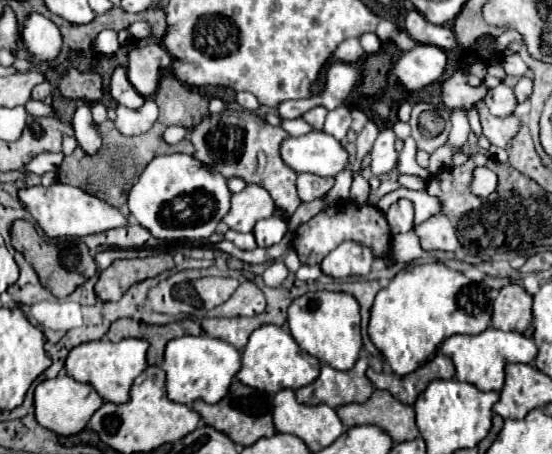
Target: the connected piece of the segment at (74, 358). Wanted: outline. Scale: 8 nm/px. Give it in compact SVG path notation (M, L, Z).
M105 339L89 341L89 343L81 343L69 351L69 355L65 359L65 371L75 381L93 385L103 401L127 403L131 383L147 367L145 353L147 353L147 343L143 343L143 339L121 339L117 343L105 341Z

